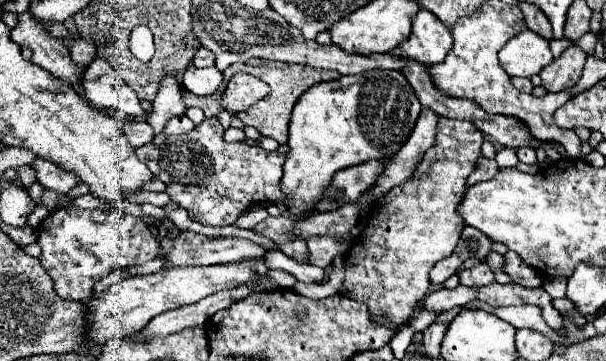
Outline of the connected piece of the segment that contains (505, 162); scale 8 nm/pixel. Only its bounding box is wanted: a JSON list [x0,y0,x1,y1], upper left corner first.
[496,148,518,166]

